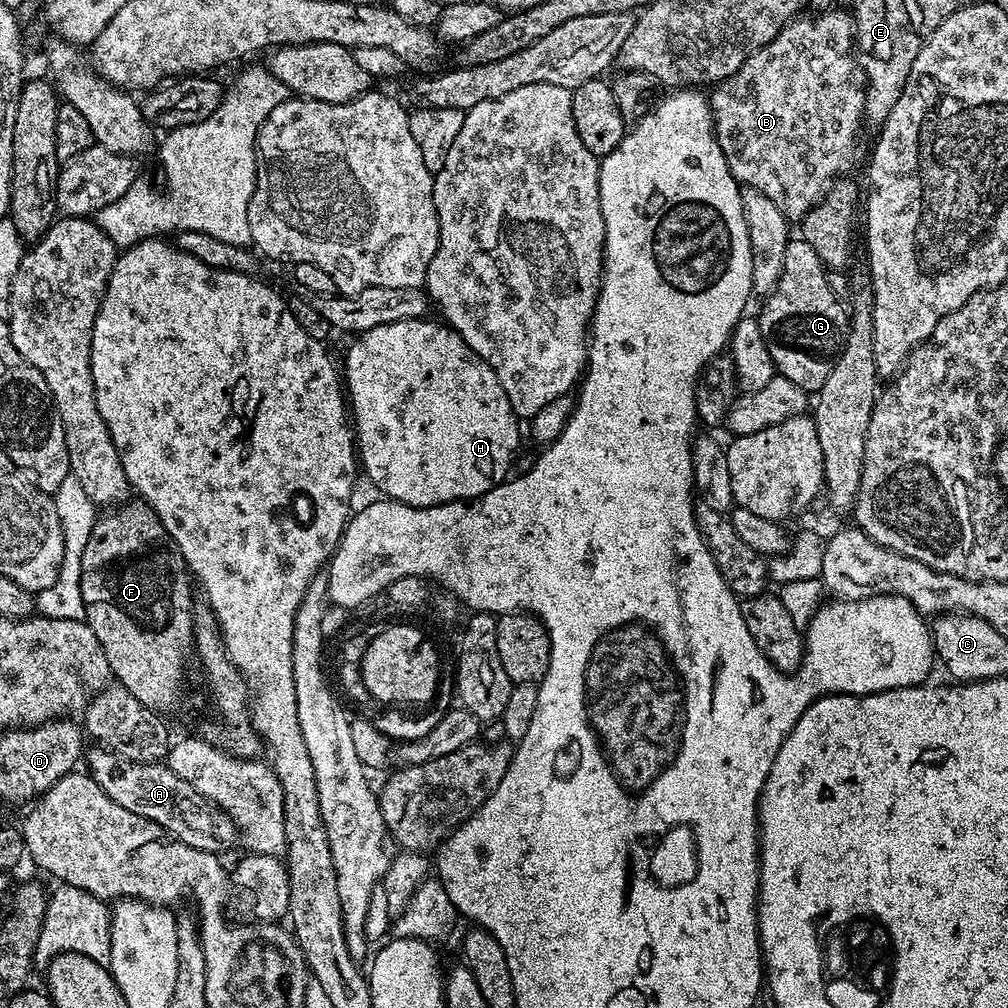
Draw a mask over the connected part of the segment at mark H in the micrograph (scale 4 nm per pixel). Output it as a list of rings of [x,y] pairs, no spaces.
[[[432,318],[423,320],[403,320],[390,322],[386,326],[374,326],[374,330],[359,333],[358,338],[348,348],[348,372],[346,368],[346,392],[350,397],[350,416],[354,421],[354,435],[358,445],[358,460],[362,472],[372,479],[377,493],[389,500],[397,500],[415,508],[429,508],[435,504],[449,504],[455,500],[474,500],[485,496],[494,486],[505,483],[509,479],[508,471],[512,468],[512,459],[520,448],[520,428],[518,418],[512,413],[510,398],[506,398],[506,390],[502,390],[502,382],[498,382],[498,374],[464,339],[449,328],[447,323],[435,324]]]

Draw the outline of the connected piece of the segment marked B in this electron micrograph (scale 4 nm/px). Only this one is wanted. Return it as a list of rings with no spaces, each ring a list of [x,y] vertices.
[[[833,6],[824,12],[817,12],[812,16],[813,20],[797,18],[791,20],[781,32],[766,46],[762,46],[730,78],[721,80],[710,92],[710,103],[712,105],[712,127],[716,130],[718,146],[722,146],[722,154],[730,166],[730,174],[735,178],[737,184],[745,188],[762,190],[778,210],[790,222],[803,221],[804,215],[810,211],[815,204],[819,204],[826,189],[832,181],[837,178],[847,177],[856,168],[856,155],[860,152],[860,124],[864,119],[864,89],[866,81],[858,67],[858,56],[854,51],[854,20],[847,11],[839,12],[839,7]]]

